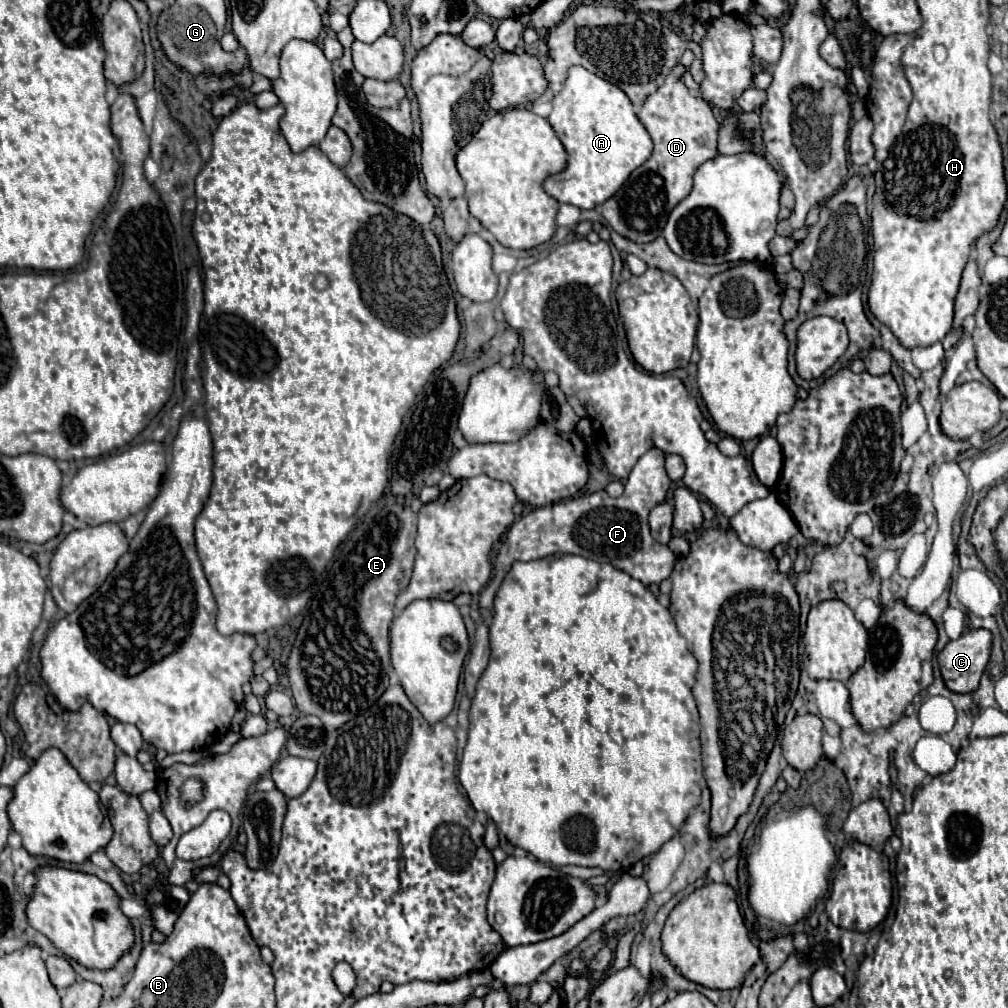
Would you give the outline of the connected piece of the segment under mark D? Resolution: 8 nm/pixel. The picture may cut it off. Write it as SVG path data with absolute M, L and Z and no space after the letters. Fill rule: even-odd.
M679 64L667 76L665 84L637 108L637 116L655 144L653 154L603 204L603 216L609 226L637 244L649 244L661 236L671 210L691 192L693 174L699 164L717 156L719 122L715 120L711 106L687 90L681 80L683 74L685 68Z

